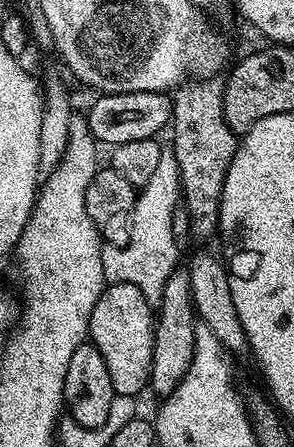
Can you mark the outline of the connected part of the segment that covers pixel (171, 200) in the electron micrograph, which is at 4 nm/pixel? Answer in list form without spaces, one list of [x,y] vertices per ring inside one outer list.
[[[163,147],[161,157],[157,160],[156,170],[149,176],[140,187],[134,208],[130,217],[130,240],[127,246],[116,249],[113,254],[113,260],[107,266],[107,272],[113,272],[113,283],[126,282],[131,278],[129,284],[141,288],[141,292],[146,296],[148,302],[158,304],[162,300],[162,292],[165,291],[166,281],[169,280],[172,273],[177,270],[175,261],[179,258],[179,246],[175,243],[175,212],[181,202],[181,178],[175,154],[170,147]]]

